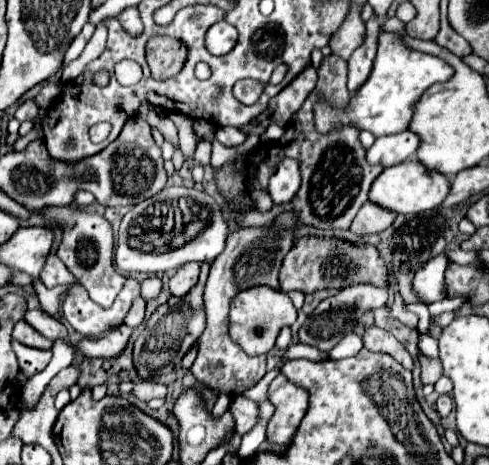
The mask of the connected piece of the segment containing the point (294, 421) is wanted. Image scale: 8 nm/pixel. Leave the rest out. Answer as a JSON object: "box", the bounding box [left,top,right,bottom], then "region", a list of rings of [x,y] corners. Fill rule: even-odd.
{"box":[266,373,308,445],"region":[[[280,373],[272,381],[272,385],[268,389],[268,395],[270,395],[270,401],[276,407],[276,413],[268,423],[266,437],[268,437],[268,441],[288,445],[290,439],[294,437],[304,413],[306,413],[306,405],[308,405],[306,391],[294,387],[294,383],[290,383]]]}

